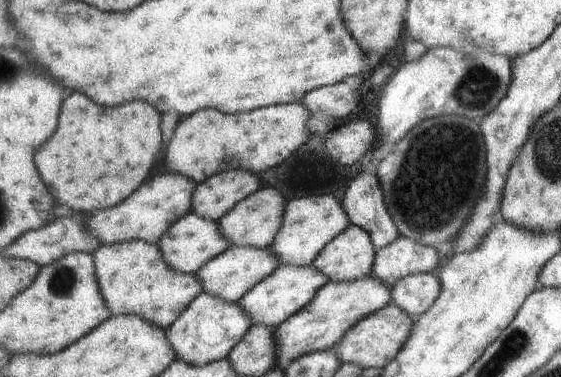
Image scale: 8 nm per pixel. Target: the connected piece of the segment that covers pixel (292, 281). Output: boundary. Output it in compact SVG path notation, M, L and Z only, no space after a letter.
M312 264L304 267L281 265L270 277L266 277L262 283L256 285L251 292L242 297L238 301L238 305L250 315L252 325L278 327L311 304L319 289L322 289L328 282L328 277L324 273L320 273Z

